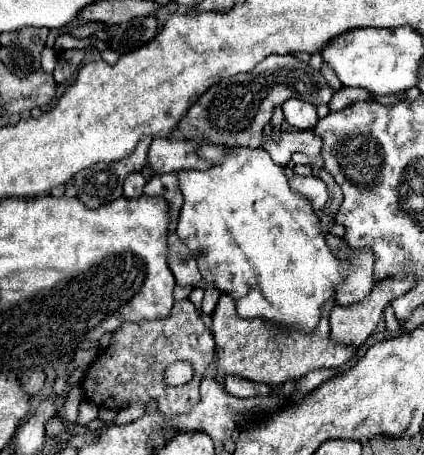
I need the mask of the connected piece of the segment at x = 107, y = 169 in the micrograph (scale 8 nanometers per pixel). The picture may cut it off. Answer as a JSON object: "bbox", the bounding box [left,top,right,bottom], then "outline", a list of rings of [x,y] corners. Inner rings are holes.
{"bbox":[74,137,152,207],"outline":[[[142,137],[138,147],[128,157],[114,163],[96,163],[82,169],[74,181],[78,187],[78,199],[88,207],[100,207],[122,197],[122,183],[126,175],[140,171],[146,165],[150,143],[152,137]]]}

